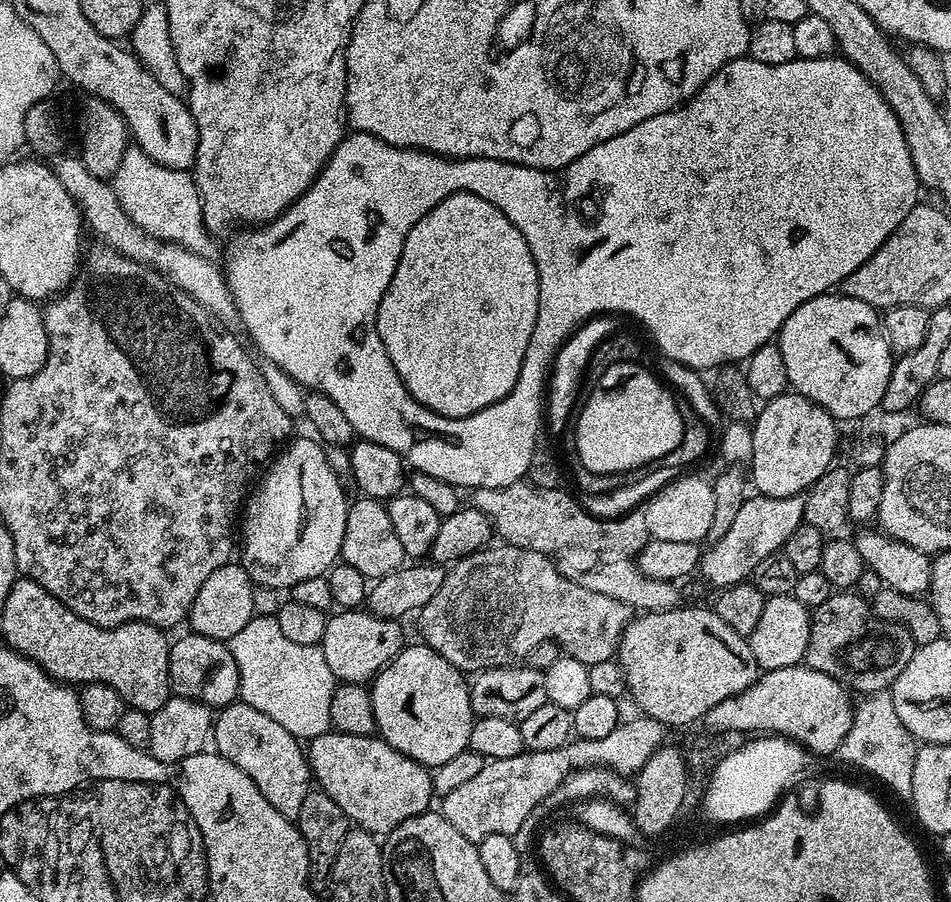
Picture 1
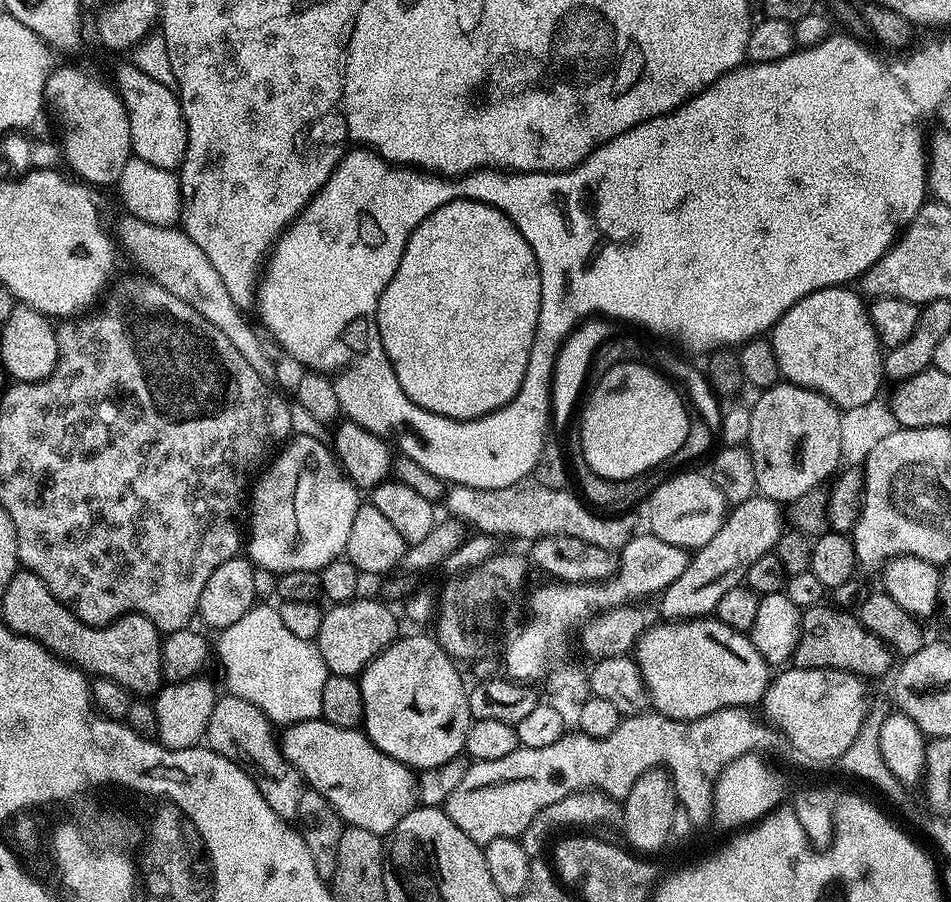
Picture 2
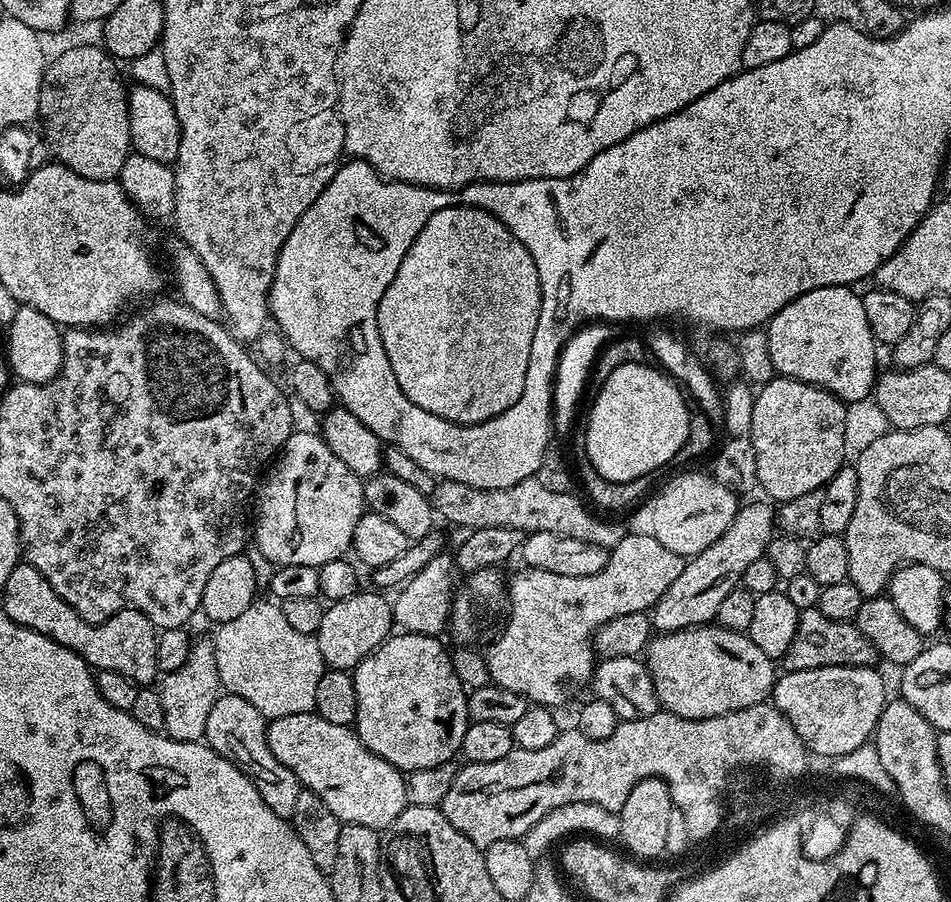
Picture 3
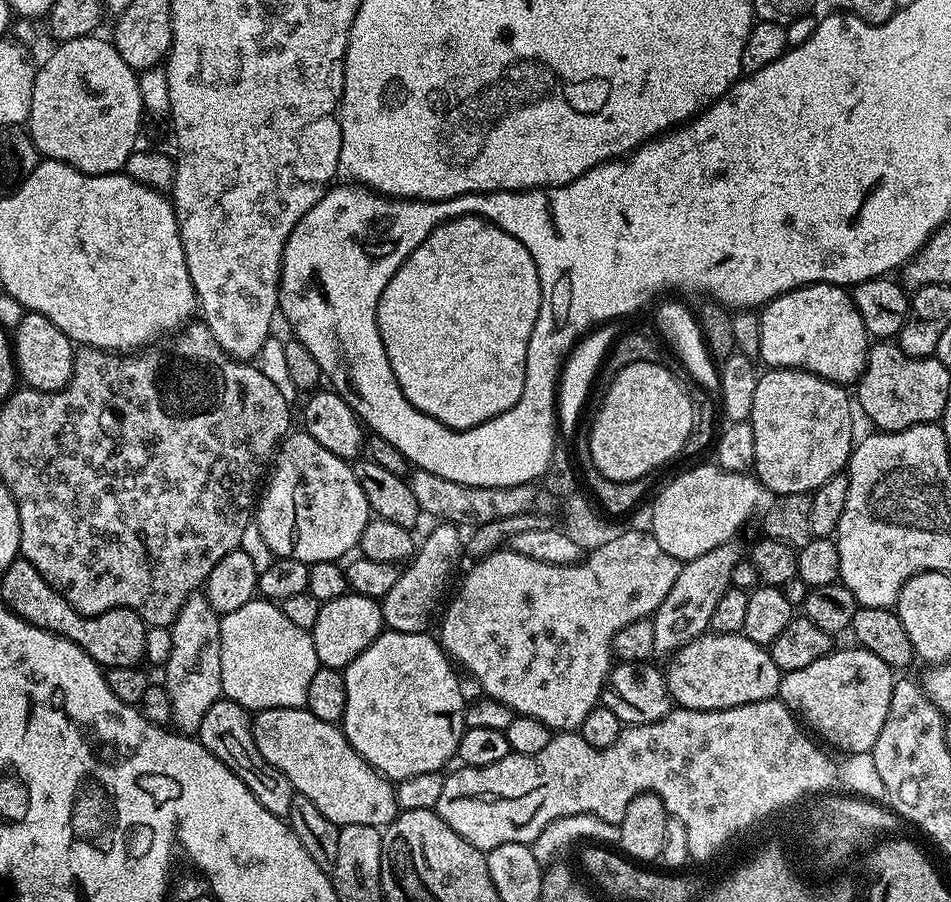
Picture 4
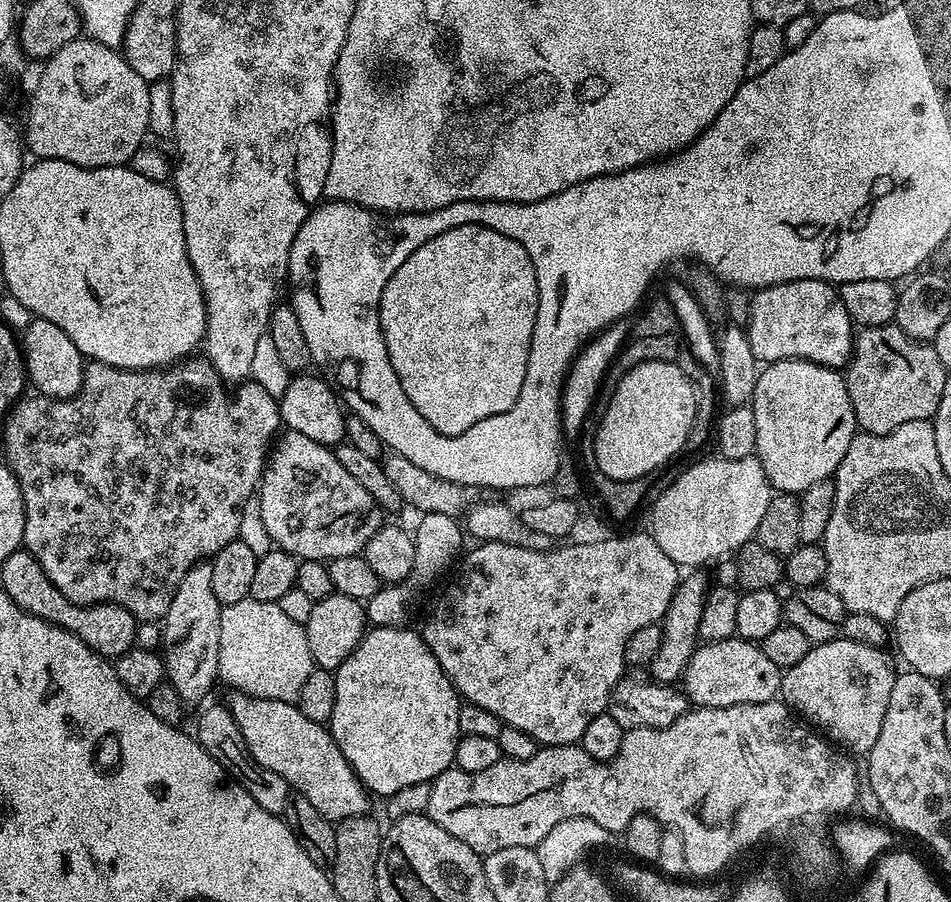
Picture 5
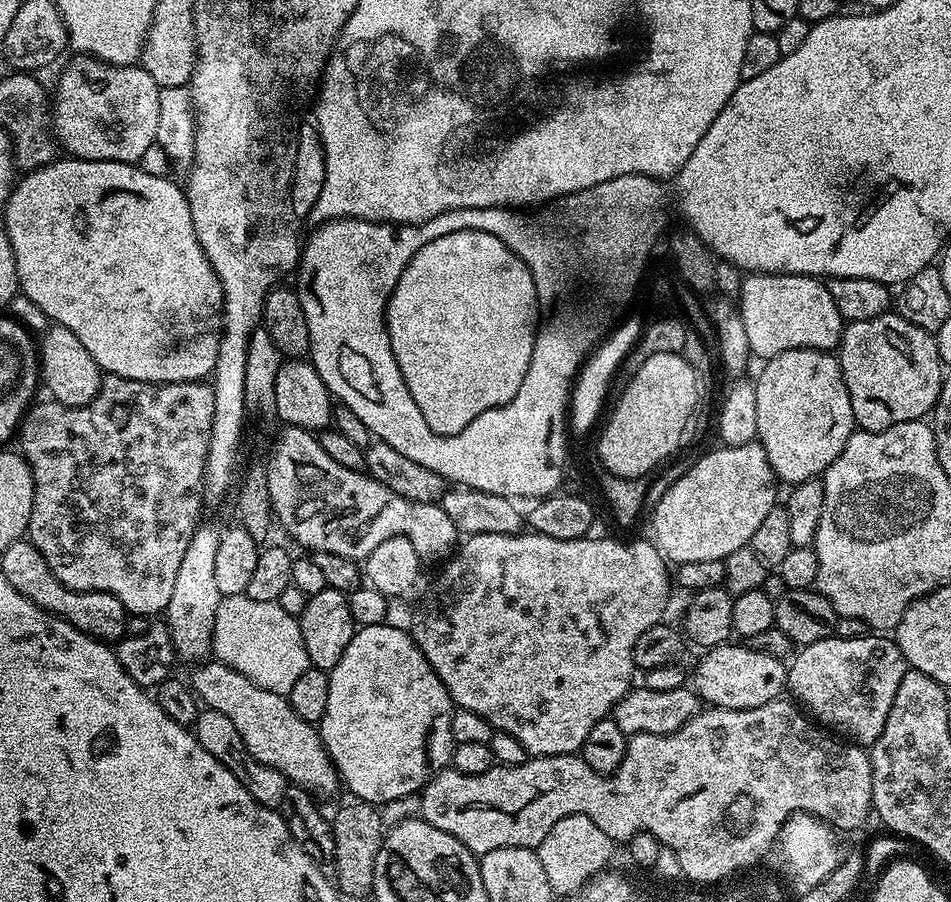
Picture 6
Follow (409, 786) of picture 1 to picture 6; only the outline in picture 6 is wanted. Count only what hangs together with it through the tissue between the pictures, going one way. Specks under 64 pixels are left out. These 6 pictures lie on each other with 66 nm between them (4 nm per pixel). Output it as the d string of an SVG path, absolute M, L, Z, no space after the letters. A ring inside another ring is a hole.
M215 658L201 663L197 668L200 669L193 674L192 680L190 679L192 691L207 707L218 710L218 714L226 714L226 718L230 718L230 722L234 722L238 734L242 734L242 742L246 746L246 750L255 760L278 770L293 785L307 788L317 797L332 796L336 791L341 791L340 775L336 773L336 768L322 742L317 725L298 718L298 714L294 714L287 696L279 696L270 690L262 690L262 686L250 682L250 678L246 678L246 674L238 674L238 670L220 663Z

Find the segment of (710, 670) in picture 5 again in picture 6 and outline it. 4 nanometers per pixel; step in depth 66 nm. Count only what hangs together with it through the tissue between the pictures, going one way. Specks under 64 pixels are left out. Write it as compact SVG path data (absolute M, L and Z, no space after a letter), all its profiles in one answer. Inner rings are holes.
M740 642L720 644L707 649L696 668L694 691L705 705L713 708L733 708L750 710L766 706L766 702L781 699L788 683L788 669L785 661L770 658ZM781 691L781 692L780 692Z

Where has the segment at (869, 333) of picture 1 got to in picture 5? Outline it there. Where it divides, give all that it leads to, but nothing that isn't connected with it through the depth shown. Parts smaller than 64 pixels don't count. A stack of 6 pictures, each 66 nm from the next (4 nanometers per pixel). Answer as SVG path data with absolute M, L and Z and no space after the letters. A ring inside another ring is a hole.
M795 280L794 282L775 284L769 288L759 289L759 291L751 297L749 320L746 325L746 335L750 342L750 350L754 350L757 361L760 362L771 362L784 359L804 359L809 360L812 363L822 364L824 367L840 370L848 364L853 355L854 325L852 319L850 318L850 314L846 314L846 306L842 306L842 298L840 297L839 291L826 280Z

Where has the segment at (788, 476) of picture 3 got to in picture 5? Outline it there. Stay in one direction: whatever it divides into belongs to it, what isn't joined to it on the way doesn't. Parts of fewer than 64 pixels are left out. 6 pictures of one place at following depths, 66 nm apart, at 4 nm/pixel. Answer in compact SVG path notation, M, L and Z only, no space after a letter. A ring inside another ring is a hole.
M784 359L767 363L760 371L758 382L755 383L754 394L752 395L752 413L755 418L755 456L762 468L766 471L767 480L772 484L773 489L782 494L799 495L803 494L810 486L816 485L822 480L833 477L838 466L845 457L846 450L849 449L850 442L857 433L858 427L856 423L853 405L849 398L846 380L841 371L835 368L824 367L822 364L812 363L804 359Z

